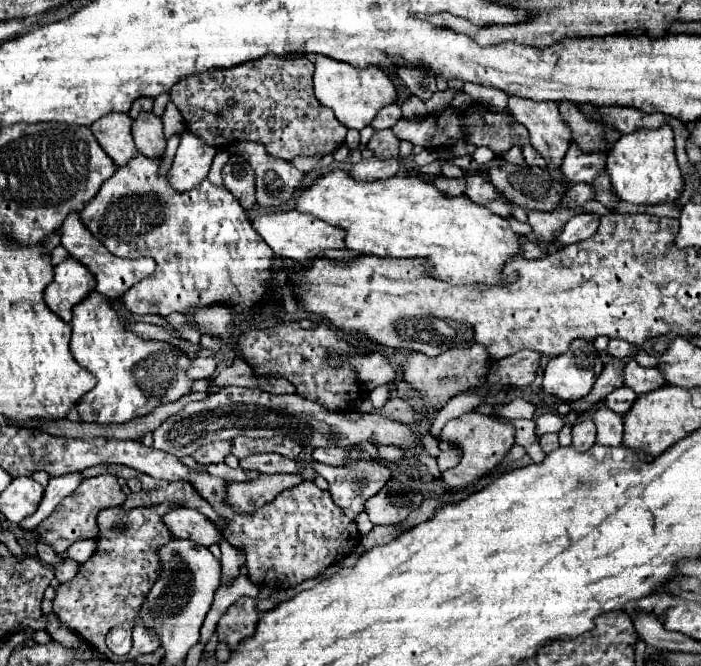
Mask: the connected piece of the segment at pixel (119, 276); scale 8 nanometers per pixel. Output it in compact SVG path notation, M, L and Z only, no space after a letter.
M71 211L71 213L65 217L65 221L63 221L63 225L59 227L59 231L61 231L61 245L69 251L71 257L77 257L83 265L87 265L87 269L89 269L91 273L95 273L95 281L97 281L95 291L101 293L101 295L105 295L105 297L109 297L109 299L117 299L121 293L125 293L127 287L133 287L133 285L139 283L141 279L149 277L149 275L155 271L155 267L157 267L157 263L155 263L153 259L149 259L149 257L119 259L119 257L111 255L111 253L101 245L101 241L97 241L97 239L89 233L89 229L83 225L83 221L81 221L81 217L79 217L77 211Z

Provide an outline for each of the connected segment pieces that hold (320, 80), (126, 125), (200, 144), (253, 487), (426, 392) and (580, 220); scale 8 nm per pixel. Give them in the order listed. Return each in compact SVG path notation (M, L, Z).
M317 55L315 57L315 75L313 75L313 85L315 85L315 97L323 107L333 109L335 117L347 125L349 129L363 129L367 127L381 105L389 105L395 101L397 91L389 77L379 69L379 67L353 67L345 61L331 59L327 55Z
M109 113L91 125L91 131L103 151L115 161L117 167L125 165L137 147L131 137L131 117L127 113Z
M185 131L181 135L181 143L179 143L173 167L169 171L169 181L173 189L177 191L193 189L197 181L203 181L209 173L215 153L217 149L213 145L207 145L197 135Z
M261 473L253 481L243 481L243 483L229 481L227 501L237 511L251 513L253 509L259 509L265 501L271 501L273 497L277 497L277 493L291 489L293 485L299 485L301 479L303 479L301 475L281 475L281 473L267 475L267 473Z
M473 345L469 349L449 349L437 357L413 353L401 365L405 381L409 381L421 393L421 397L427 399L427 405L435 409L443 407L453 395L479 387L483 383L483 377L487 375L487 367L489 355L485 353L483 345Z
M581 213L569 219L569 223L563 227L561 235L557 237L557 243L561 247L579 243L583 239L589 239L599 227L599 215L591 215L591 213Z

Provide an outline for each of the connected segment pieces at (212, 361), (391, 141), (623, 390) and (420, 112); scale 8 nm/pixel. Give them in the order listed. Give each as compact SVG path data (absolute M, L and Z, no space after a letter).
M211 355L207 359L193 359L193 365L189 367L189 377L193 379L203 379L203 377L213 377L217 373L217 359Z
M381 129L381 131L375 131L375 135L371 137L371 141L369 141L367 147L377 157L385 159L385 157L395 157L399 153L399 143L401 141L397 139L397 135L391 129Z
M617 387L613 393L609 393L609 397L605 397L605 405L615 413L625 415L631 409L635 399L637 399L637 393L633 393L629 387Z
M413 97L413 99L407 101L407 103L403 103L401 109L403 109L403 115L405 115L407 119L417 119L417 117L423 117L423 115L429 113L427 107L425 107L417 97Z

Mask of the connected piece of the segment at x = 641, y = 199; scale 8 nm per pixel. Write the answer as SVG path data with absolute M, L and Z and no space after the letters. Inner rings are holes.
M665 123L657 129L635 129L633 133L621 135L621 139L611 147L607 157L607 173L611 177L613 191L619 199L637 205L657 205L675 201L681 195L681 171L675 161L675 143L673 143L673 129Z

